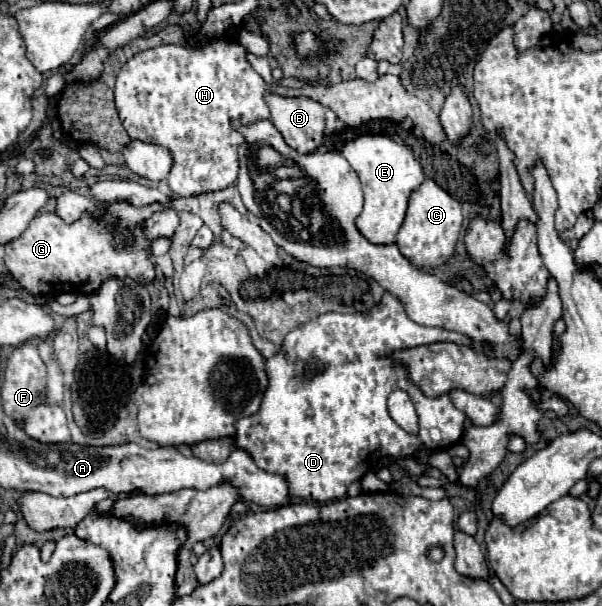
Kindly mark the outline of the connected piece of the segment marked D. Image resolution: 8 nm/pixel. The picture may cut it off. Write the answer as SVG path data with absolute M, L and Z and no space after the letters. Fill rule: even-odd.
M385 292L381 302L365 314L329 312L307 324L297 326L285 336L281 350L271 360L267 360L269 386L263 396L261 412L237 420L237 446L247 450L259 468L287 476L291 498L305 498L315 502L343 498L347 494L349 484L353 480L359 480L367 472L369 458L375 460L387 454L411 456L419 448L419 444L425 444L427 448L449 448L451 444L459 442L463 434L465 414L453 406L447 394L439 398L427 398L407 378L405 368L397 360L387 358L391 352L399 348L413 348L431 342L455 342L471 346L471 342L463 342L463 334L459 332L427 328L413 322L405 314L405 306L389 292ZM393 388L405 390L411 402L415 404L419 416L417 436L401 430L401 426L389 416L385 404Z

